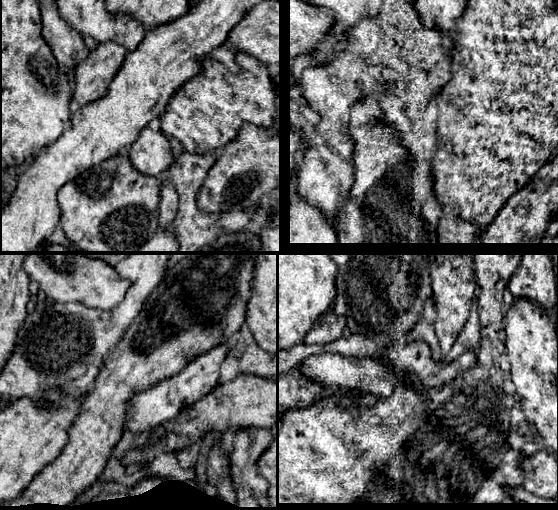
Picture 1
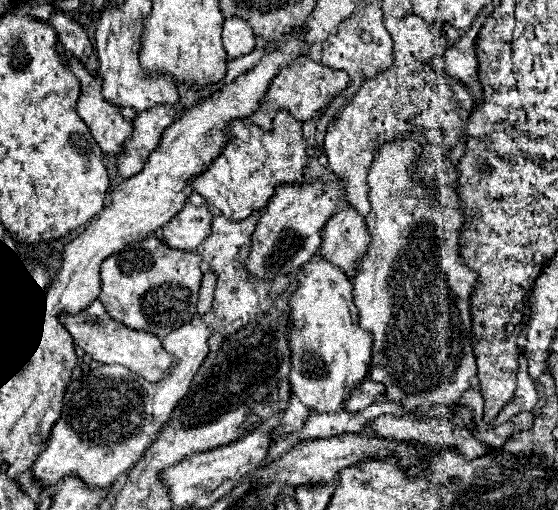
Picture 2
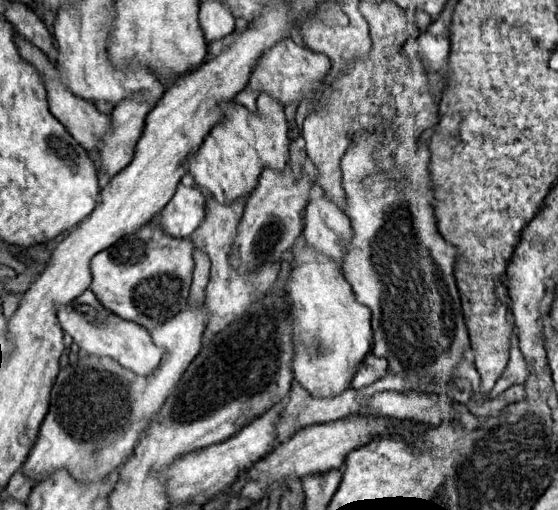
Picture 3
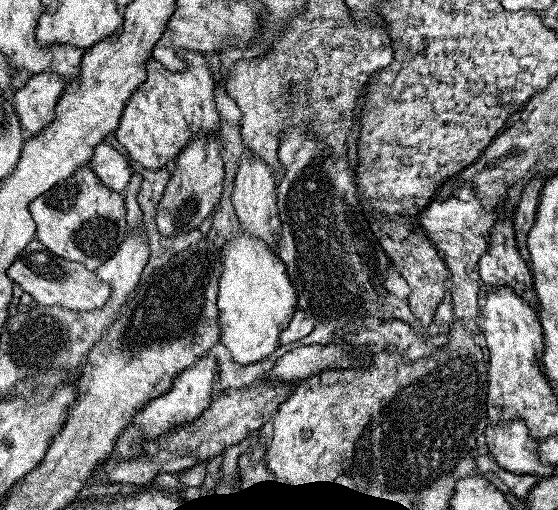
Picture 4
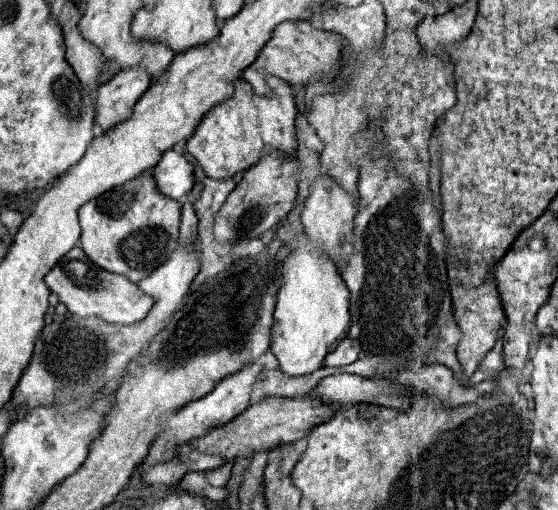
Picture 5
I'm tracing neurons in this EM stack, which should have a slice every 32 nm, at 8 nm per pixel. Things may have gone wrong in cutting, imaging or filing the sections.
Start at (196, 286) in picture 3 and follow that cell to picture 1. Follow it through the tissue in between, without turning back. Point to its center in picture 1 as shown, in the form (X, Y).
(169, 207)

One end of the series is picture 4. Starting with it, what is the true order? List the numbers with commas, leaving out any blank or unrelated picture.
4, 5, 1, 3, 2

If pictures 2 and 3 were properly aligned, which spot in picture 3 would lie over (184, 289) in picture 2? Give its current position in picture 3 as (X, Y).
(177, 282)

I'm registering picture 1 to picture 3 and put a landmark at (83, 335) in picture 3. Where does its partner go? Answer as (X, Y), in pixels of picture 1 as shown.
(50, 280)

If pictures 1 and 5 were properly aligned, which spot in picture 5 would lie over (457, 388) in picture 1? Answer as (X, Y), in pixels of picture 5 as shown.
(478, 412)

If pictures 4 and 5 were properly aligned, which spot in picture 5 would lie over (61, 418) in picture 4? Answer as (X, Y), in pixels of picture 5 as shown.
(100, 425)

